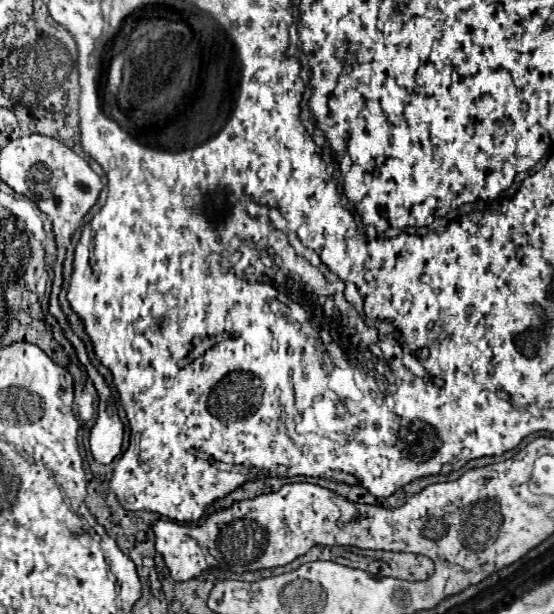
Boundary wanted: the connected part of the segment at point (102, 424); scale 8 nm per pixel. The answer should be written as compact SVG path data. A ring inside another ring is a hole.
M54 275L54 283L52 283L52 293L50 293L50 305L48 305L48 311L50 311L50 315L54 315L56 319L58 319L58 323L60 323L60 327L62 327L62 331L64 331L64 337L72 343L72 347L76 349L76 355L78 355L78 359L80 359L80 363L86 367L86 371L88 371L88 377L92 379L92 383L94 383L94 387L96 387L96 391L98 391L98 419L96 419L96 425L92 427L92 431L90 431L90 451L92 451L92 455L94 455L94 459L98 461L98 463L112 463L112 459L122 451L122 439L124 439L124 427L122 427L122 421L120 421L120 417L118 417L118 411L114 411L114 409L108 409L108 403L110 403L110 389L108 389L108 385L104 383L104 379L102 379L102 375L92 367L92 363L88 361L88 355L86 355L86 347L84 347L84 343L72 333L72 329L70 329L70 325L66 323L66 317L62 315L62 311L60 311L60 305L58 305L58 293L60 293L60 287L62 287L62 275Z

